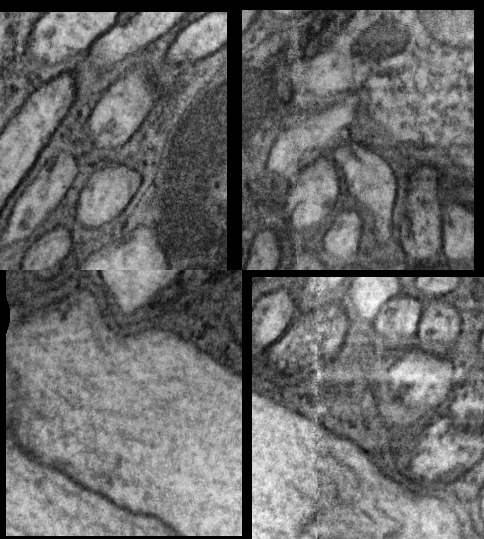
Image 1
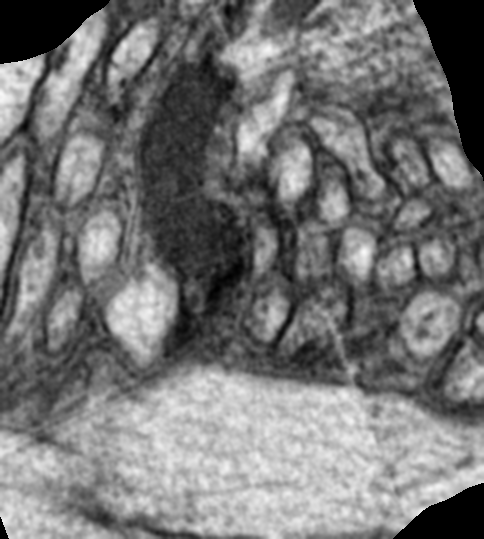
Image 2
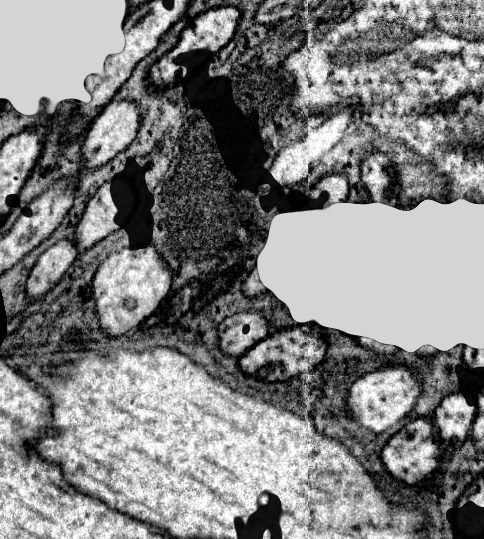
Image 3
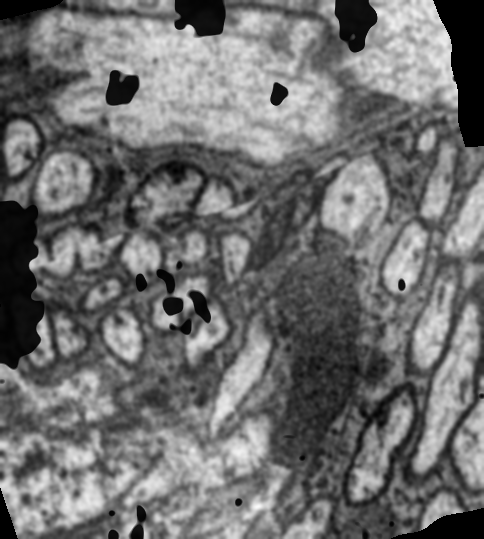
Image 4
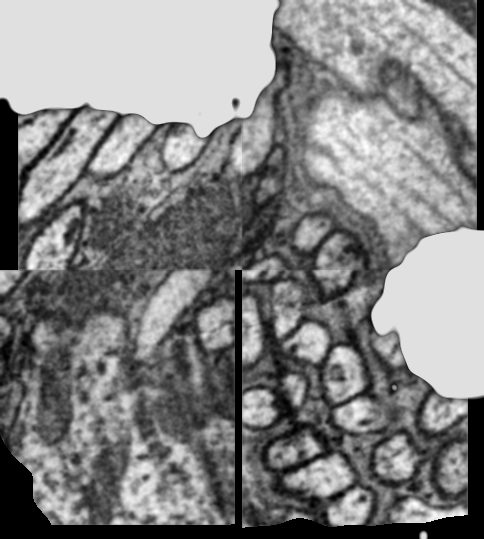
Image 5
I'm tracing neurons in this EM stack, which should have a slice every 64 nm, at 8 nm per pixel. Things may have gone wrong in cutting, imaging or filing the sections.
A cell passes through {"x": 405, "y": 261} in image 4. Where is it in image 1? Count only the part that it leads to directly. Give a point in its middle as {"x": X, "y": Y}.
{"x": 109, "y": 190}

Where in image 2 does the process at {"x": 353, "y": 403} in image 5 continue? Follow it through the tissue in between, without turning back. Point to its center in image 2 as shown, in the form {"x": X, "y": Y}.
{"x": 437, "y": 254}

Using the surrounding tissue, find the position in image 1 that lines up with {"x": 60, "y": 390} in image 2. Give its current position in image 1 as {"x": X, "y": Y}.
{"x": 34, "y": 315}

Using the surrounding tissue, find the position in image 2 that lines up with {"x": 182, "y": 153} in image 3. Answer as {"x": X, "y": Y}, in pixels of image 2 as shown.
{"x": 145, "y": 181}

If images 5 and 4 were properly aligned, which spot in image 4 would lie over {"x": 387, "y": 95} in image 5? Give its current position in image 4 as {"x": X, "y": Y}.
{"x": 286, "y": 47}

